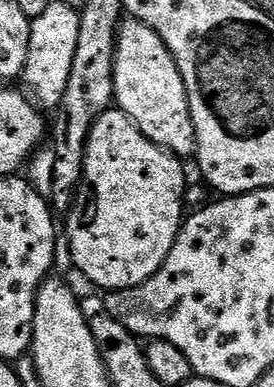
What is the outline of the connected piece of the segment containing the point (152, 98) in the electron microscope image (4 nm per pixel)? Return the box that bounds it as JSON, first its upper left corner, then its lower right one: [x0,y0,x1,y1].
[113,20,195,160]

